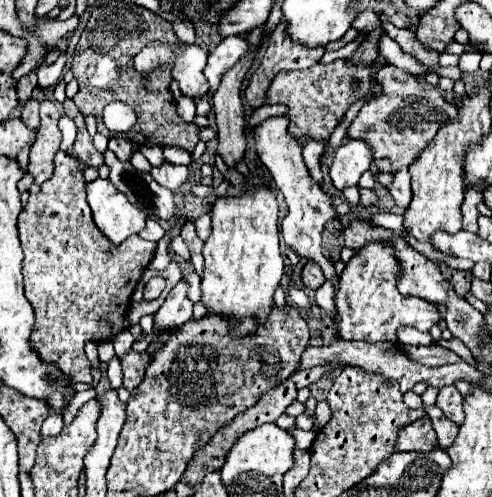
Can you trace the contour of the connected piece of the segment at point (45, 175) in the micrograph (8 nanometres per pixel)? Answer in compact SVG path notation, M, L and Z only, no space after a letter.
M50 100L40 102L40 128L38 138L30 148L28 174L34 176L34 184L44 184L54 172L54 156L60 148L60 130L58 130L60 112Z

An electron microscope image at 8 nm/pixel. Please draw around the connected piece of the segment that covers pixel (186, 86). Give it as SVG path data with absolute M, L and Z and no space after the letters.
M150 42L134 56L134 68L140 76L148 76L156 68L170 66L172 78L178 80L184 96L208 94L208 80L204 78L208 52L196 44L186 42Z

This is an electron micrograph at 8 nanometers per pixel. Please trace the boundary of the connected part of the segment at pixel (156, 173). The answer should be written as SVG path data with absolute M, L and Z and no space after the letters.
M164 162L164 166L160 168L152 168L152 178L156 178L156 182L172 192L176 192L186 180L188 180L188 166L174 166Z

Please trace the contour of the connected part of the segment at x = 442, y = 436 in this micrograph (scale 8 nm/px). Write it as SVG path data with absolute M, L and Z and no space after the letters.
M424 406L426 408L426 414L432 418L432 424L434 424L434 430L438 434L438 442L440 442L440 448L450 448L450 444L456 440L458 436L458 426L448 420L442 410L438 406Z

